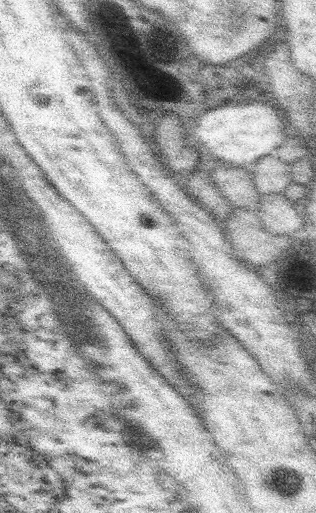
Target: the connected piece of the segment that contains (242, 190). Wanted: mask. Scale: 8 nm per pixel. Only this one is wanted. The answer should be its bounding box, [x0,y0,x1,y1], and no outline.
[213,163,259,211]

